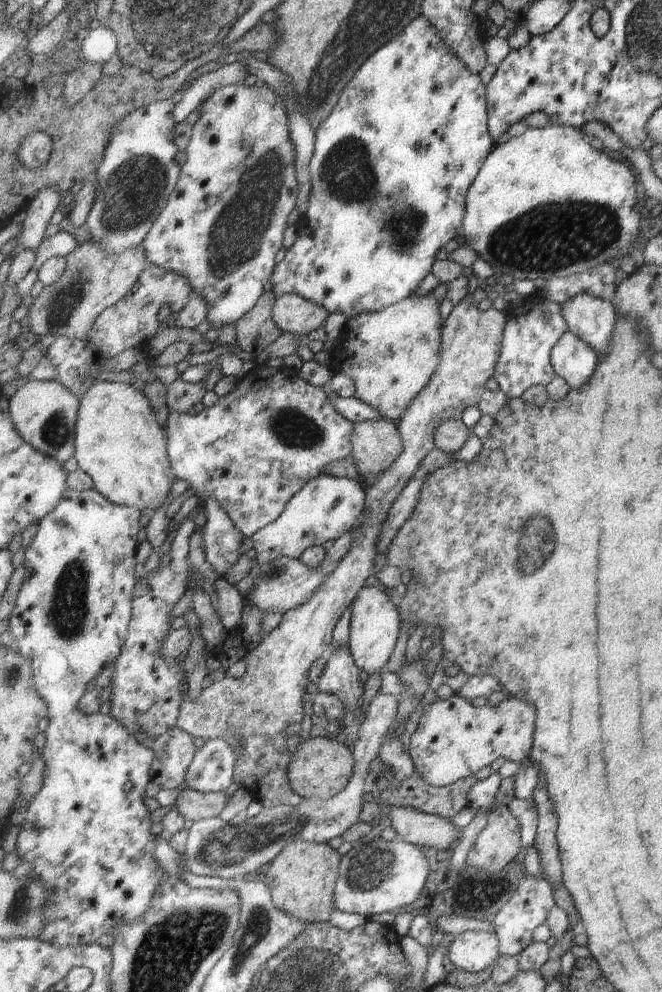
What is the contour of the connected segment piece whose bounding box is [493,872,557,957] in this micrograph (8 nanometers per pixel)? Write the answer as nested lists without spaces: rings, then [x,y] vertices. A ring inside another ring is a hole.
[[[525,873],[521,880],[519,890],[515,896],[507,902],[507,906],[493,918],[493,926],[497,928],[497,936],[500,940],[501,954],[506,957],[520,955],[533,941],[535,929],[547,922],[549,913],[557,906],[553,884],[546,876],[531,876]]]

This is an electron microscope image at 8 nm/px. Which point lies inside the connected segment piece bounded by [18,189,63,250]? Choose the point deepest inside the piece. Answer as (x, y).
(41, 210)

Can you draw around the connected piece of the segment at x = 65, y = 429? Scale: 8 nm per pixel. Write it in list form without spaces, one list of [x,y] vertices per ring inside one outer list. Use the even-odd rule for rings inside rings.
[[[28,380],[10,398],[10,413],[17,430],[33,448],[62,463],[76,454],[76,422],[80,399],[57,380]]]

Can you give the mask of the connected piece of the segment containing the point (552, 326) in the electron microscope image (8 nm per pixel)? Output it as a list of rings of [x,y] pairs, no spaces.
[[[538,293],[526,297],[520,306],[508,307],[506,313],[508,322],[494,379],[508,398],[517,399],[522,398],[533,386],[543,384],[546,387],[558,376],[552,363],[552,352],[570,326],[565,320],[561,304],[540,298]]]

